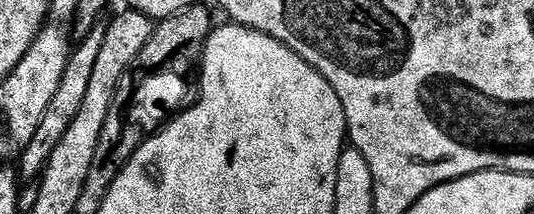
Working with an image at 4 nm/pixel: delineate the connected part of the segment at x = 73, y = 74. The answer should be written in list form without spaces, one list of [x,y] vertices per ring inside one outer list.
[[[97,23],[92,29],[92,33],[88,33],[88,37],[77,40],[76,46],[71,50],[68,65],[64,65],[64,77],[60,77],[60,89],[56,89],[56,97],[52,97],[52,105],[48,105],[48,113],[44,113],[44,121],[40,121],[32,141],[28,141],[28,145],[20,156],[20,162],[17,164],[17,166],[19,165],[19,167],[16,167],[17,174],[23,180],[37,180],[41,176],[42,170],[46,167],[46,162],[49,161],[53,151],[56,150],[56,145],[60,145],[64,133],[68,133],[68,125],[72,125],[76,113],[80,113],[80,104],[86,96],[96,60],[100,58],[100,49],[104,45],[105,32],[106,23]]]

